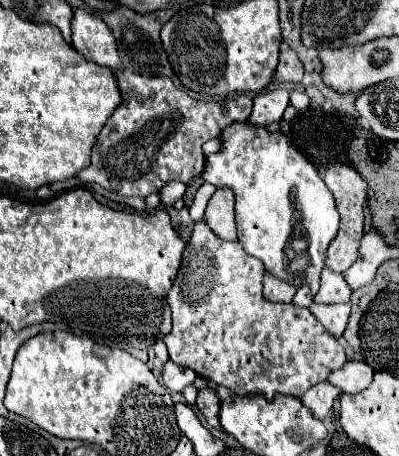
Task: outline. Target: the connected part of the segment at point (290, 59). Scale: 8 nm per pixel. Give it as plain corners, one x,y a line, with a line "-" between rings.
284,48
280,52
280,64
276,68
276,78
280,82
300,82
304,74
304,66
298,54
292,48

